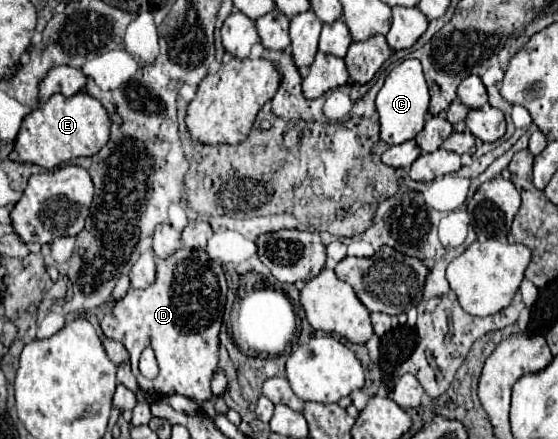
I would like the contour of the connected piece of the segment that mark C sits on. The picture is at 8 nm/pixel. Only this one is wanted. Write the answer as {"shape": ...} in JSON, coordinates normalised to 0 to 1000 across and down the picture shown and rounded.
{"shape":[[[726,134],[719,148],[711,148],[690,180],[683,207],[676,212],[676,257],[679,257],[679,294],[683,294],[683,321],[694,330],[715,330],[733,317],[744,317],[744,308],[762,285],[762,262],[769,244],[769,207],[765,189],[754,162],[754,144],[747,134]]]}

